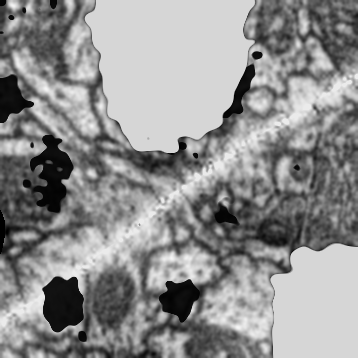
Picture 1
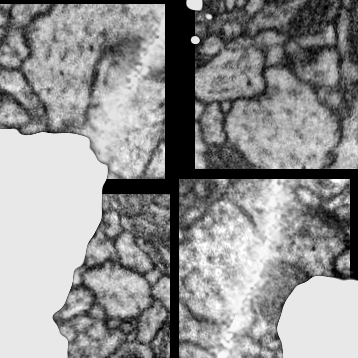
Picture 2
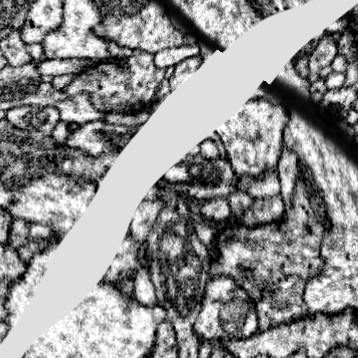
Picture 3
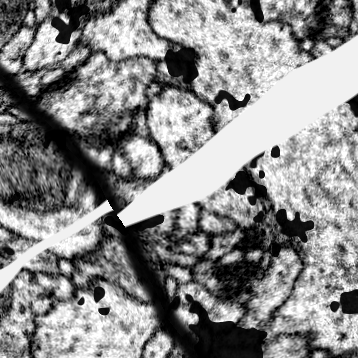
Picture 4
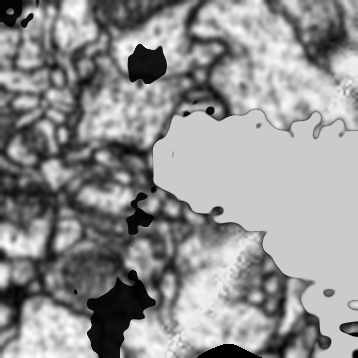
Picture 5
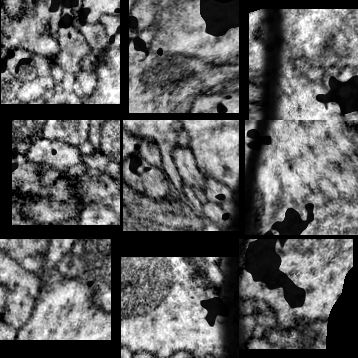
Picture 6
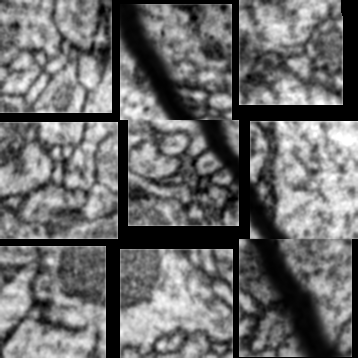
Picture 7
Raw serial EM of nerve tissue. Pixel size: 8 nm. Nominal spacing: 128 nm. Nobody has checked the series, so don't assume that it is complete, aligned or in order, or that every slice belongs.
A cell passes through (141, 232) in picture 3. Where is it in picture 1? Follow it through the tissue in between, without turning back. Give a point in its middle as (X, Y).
(205, 213)

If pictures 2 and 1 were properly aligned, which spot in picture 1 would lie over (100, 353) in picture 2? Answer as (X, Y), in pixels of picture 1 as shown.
(275, 153)

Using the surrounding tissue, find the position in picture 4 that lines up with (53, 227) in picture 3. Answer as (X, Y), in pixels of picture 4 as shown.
(82, 253)

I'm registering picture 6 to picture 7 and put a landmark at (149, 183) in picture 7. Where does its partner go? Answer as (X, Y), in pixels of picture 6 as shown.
(153, 198)

